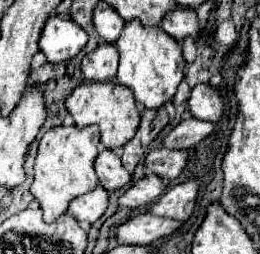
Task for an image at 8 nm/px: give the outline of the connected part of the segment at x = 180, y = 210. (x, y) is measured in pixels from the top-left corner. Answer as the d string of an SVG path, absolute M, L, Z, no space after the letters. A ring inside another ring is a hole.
M189 180L177 186L167 188L167 192L149 208L149 212L157 216L167 216L175 220L187 220L193 214L197 194L199 194L199 182Z

